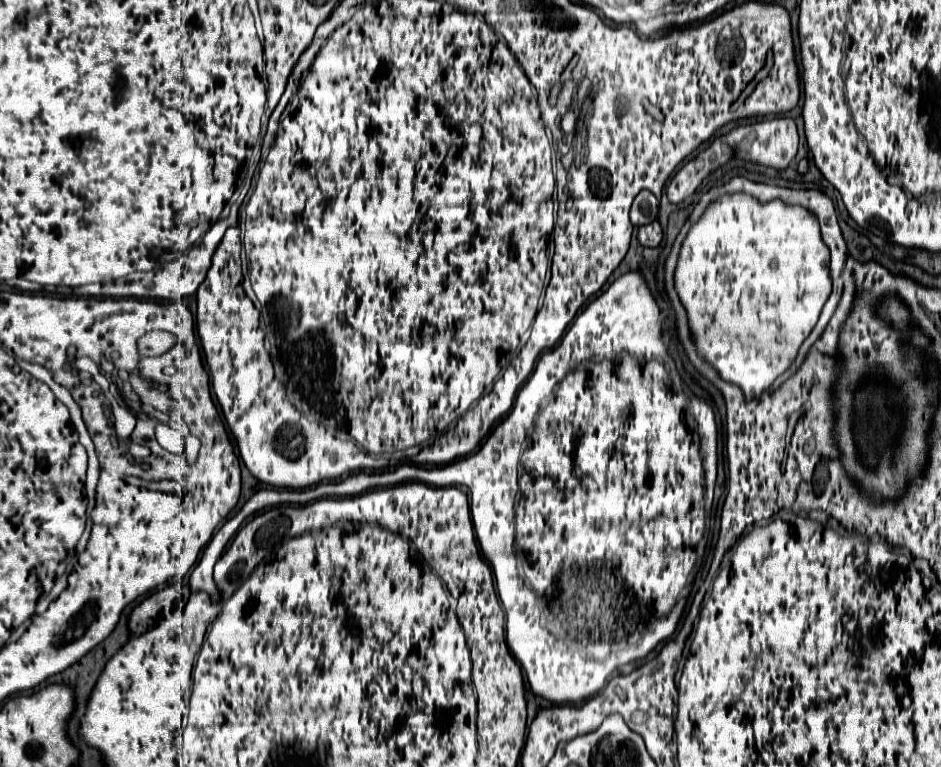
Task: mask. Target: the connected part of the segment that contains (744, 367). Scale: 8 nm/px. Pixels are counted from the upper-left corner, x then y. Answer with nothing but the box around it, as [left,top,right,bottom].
[674,193,832,399]

